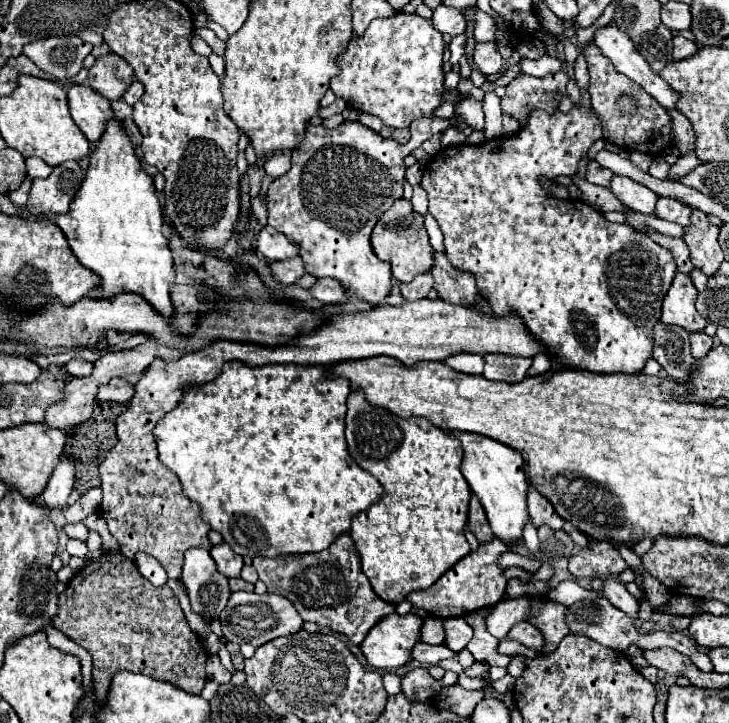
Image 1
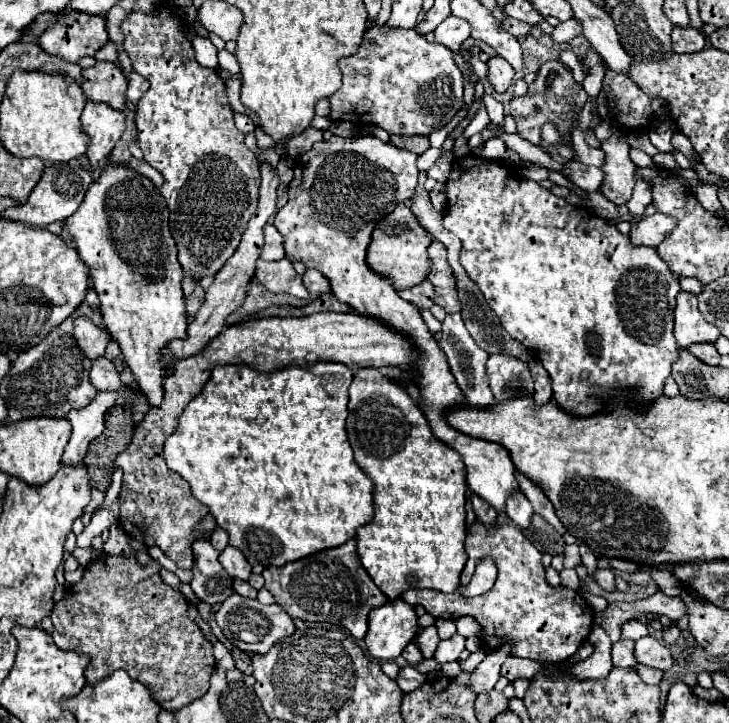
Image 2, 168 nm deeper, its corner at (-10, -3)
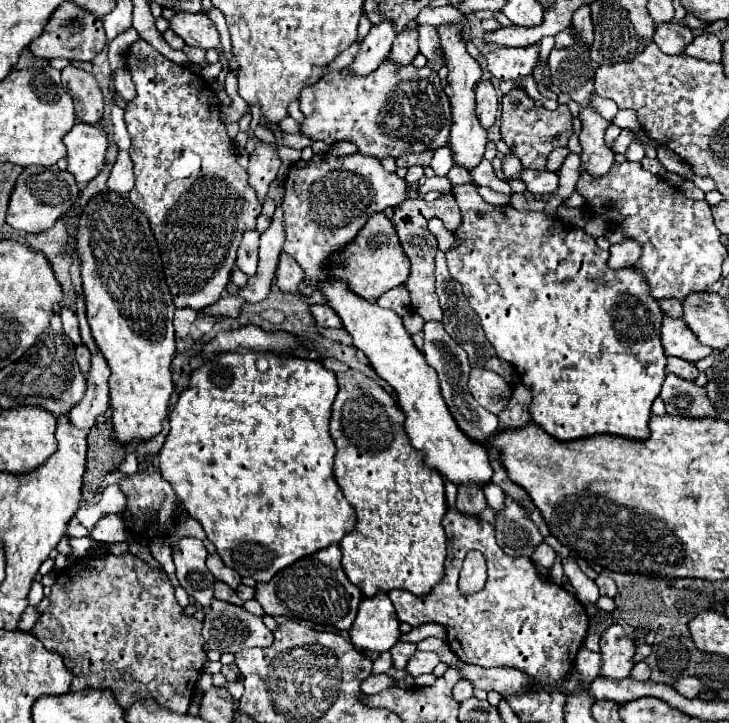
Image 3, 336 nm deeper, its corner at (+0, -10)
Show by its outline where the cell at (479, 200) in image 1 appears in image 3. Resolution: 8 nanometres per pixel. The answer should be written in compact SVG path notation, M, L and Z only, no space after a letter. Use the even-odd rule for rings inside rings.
M474 184L452 186L452 194L464 222L454 232L458 248L446 252L450 276L462 284L496 356L512 364L530 390L532 422L560 442L596 434L648 440L650 406L666 378L666 354L660 342L662 310L648 294L640 272L608 268L608 252L600 250L592 236L580 228L568 230L544 212L518 212L510 204L492 206L480 198Z

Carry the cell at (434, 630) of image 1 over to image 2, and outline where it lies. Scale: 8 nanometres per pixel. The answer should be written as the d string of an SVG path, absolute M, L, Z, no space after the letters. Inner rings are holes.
M432 625L432 627L426 627L426 629L422 631L422 635L418 635L416 643L418 643L418 647L422 649L424 657L426 657L426 659L430 659L430 657L434 655L434 649L436 649L436 647L438 647L438 643L440 643L438 629L436 629L434 625Z

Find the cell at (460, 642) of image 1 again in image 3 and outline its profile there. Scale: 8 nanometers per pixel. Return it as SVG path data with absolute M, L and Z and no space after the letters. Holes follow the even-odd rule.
M416 652L416 654L412 654L412 658L408 658L406 672L412 678L418 678L422 674L430 674L438 662L440 662L438 654L432 654L432 652Z

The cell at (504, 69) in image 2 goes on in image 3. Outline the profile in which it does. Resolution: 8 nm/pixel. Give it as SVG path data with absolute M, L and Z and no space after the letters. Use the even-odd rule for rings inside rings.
M478 82L476 84L476 116L480 118L480 124L488 130L496 120L498 110L498 96L492 82Z

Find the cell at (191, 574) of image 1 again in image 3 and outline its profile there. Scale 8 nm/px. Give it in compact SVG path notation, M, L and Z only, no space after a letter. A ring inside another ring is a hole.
M180 538L174 542L172 560L176 566L176 578L180 586L192 596L202 608L208 608L214 594L214 578L212 572L206 568L206 548L198 538Z

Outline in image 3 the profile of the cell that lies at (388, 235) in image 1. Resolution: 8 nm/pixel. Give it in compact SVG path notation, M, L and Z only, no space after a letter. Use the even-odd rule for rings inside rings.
M372 214L372 218L368 218L360 234L356 234L356 238L348 242L344 250L336 250L336 254L332 254L328 264L330 264L330 280L344 280L346 286L356 296L368 302L374 302L384 292L404 284L410 272L410 260L402 252L392 220L386 214Z

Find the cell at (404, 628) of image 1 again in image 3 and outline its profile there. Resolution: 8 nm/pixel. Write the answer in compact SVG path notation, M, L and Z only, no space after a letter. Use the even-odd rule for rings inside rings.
M378 592L376 596L364 598L360 602L356 620L348 630L348 636L350 636L350 642L364 652L368 650L386 652L400 638L398 626L400 622L396 618L396 612L388 594Z

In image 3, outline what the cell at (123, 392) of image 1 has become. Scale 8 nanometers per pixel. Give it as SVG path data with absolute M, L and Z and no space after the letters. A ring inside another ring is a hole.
M84 344L82 346L76 346L76 362L78 362L82 374L86 376L88 370L90 370L90 350Z

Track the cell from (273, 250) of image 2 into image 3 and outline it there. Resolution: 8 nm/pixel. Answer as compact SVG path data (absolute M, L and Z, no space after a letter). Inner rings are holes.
M256 230L246 232L242 236L242 242L240 242L240 248L238 248L236 268L240 268L246 276L254 276L256 274L256 266L258 266L258 236L260 236L260 232L256 232Z

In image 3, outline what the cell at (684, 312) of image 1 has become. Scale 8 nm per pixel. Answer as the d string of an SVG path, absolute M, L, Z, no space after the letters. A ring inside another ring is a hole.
M664 316L662 322L662 346L668 356L676 356L688 362L698 362L706 356L710 356L710 348L700 344L698 338L694 338L692 330L682 322L682 318L668 318Z

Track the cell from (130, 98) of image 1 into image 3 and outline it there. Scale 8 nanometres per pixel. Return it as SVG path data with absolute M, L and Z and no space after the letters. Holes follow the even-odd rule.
M118 68L118 70L114 72L114 88L116 88L116 92L118 92L126 102L132 100L132 96L136 94L136 90L134 90L134 82L132 82L132 78L130 78L130 70L128 70L128 68Z

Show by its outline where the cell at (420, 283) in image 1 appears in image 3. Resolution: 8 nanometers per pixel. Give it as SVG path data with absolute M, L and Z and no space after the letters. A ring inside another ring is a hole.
M396 286L388 292L384 292L376 304L380 308L390 308L394 310L398 316L404 316L408 310L410 310L410 292L406 290L406 286Z

